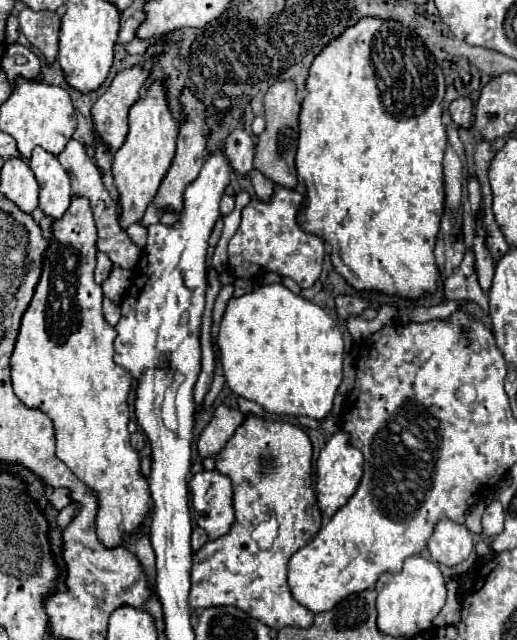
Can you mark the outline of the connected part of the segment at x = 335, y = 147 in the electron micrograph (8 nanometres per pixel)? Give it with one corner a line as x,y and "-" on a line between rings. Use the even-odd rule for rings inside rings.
363,18
341,38
333,40
315,60
309,70
307,78
307,96
301,104
301,116
299,116
299,146
297,146
297,172
305,182
305,198
301,204
301,210
297,214
299,226
323,238
325,242
331,244
331,264
345,278
349,286
353,286
357,292
379,292
379,294
389,294
389,296
401,296
409,300
419,300
425,294
433,294
437,290
437,280
439,280
439,268
435,262
435,242
437,242
437,232
439,232
439,220
443,214
443,154
447,148
447,134
445,126
441,122
441,102
445,96
445,78
441,68
437,66
433,54
425,48
421,38
413,30
405,28
401,22
393,20
379,20
379,18

